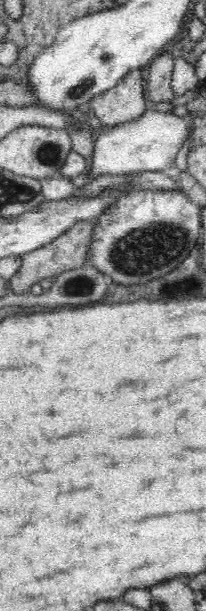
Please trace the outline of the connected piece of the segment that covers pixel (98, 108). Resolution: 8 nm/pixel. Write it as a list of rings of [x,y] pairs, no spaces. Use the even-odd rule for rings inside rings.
[[[141,70],[127,72],[116,85],[89,100],[90,108],[104,129],[139,118],[147,106]]]

